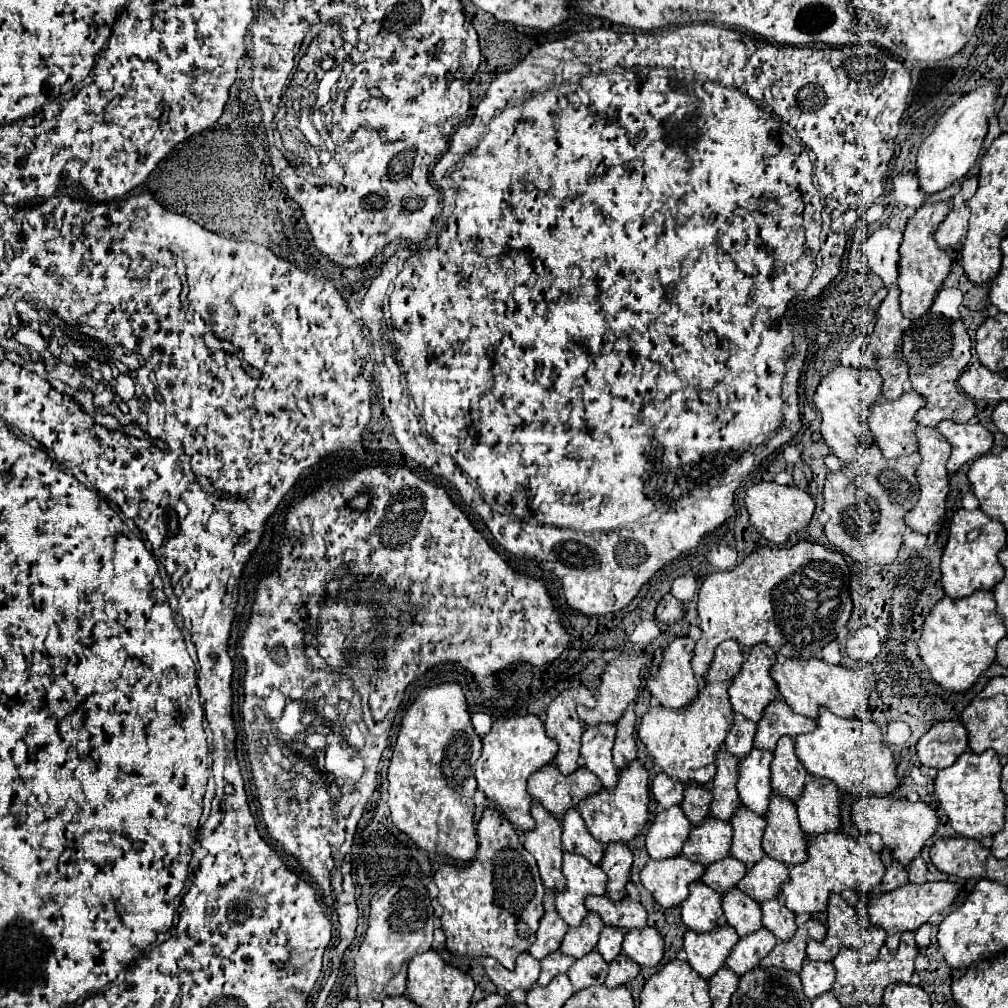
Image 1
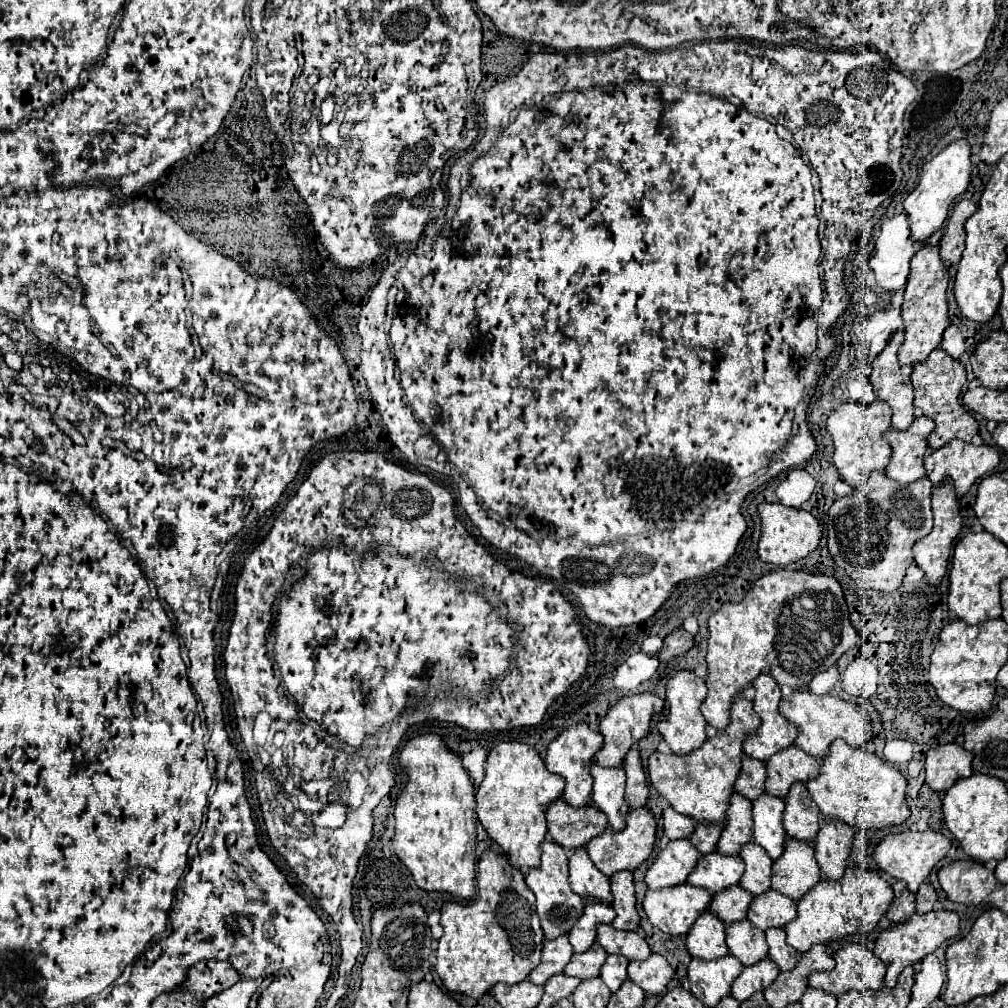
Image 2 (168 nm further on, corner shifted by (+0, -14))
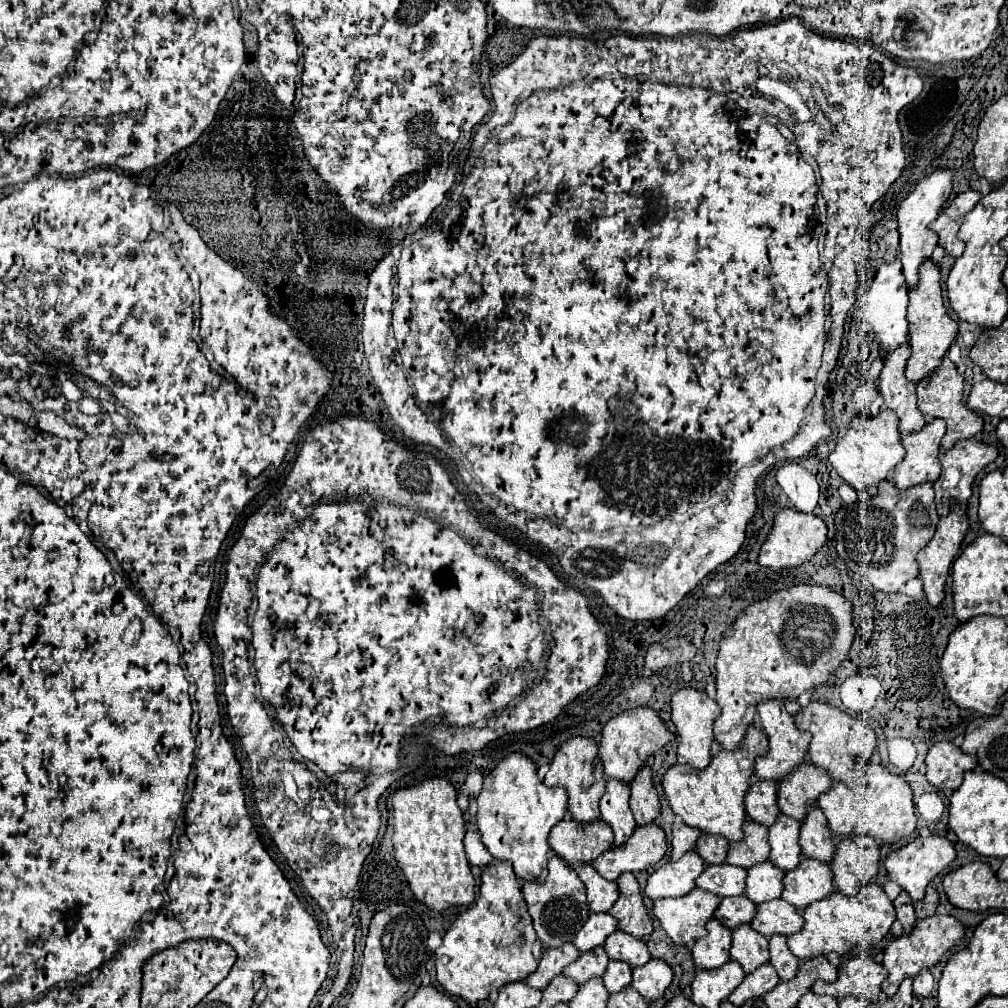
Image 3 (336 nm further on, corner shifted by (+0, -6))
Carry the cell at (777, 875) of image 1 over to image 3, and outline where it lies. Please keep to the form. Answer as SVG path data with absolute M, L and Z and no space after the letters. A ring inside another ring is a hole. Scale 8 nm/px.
M775 899L773 903L761 903L761 907L757 907L757 915L751 921L751 927L765 937L773 935L789 937L801 931L803 915L793 911L789 903L785 903L783 899Z

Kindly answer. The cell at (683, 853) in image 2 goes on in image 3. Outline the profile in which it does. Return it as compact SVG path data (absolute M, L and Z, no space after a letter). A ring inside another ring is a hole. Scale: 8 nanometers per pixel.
M689 851L683 855L679 863L667 861L657 873L647 879L645 895L649 899L663 899L663 897L685 897L695 889L695 879L705 871L703 859Z

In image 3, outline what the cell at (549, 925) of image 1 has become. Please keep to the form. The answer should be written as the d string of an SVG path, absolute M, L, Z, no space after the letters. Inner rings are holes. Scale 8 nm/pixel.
M565 943L565 945L557 947L557 949L547 949L547 951L543 953L543 959L541 959L537 971L533 971L533 973L527 977L525 983L527 983L529 987L535 987L535 989L541 989L541 991L543 991L543 989L553 981L553 977L561 975L563 969L565 969L569 963L573 963L573 959L577 959L579 955L581 955L581 953L577 951L577 947L575 947L573 943Z

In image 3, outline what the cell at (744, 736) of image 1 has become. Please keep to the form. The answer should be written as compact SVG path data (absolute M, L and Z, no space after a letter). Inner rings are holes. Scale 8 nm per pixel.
M755 781L749 789L749 795L745 797L745 805L747 805L747 815L753 821L771 827L781 815L781 809L777 805L777 785Z

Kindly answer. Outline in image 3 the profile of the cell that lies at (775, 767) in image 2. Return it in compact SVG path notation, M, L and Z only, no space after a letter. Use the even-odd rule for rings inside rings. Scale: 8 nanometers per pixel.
M805 763L797 775L789 775L779 787L779 807L785 815L803 821L805 813L817 803L817 797L829 791L833 781L825 771Z

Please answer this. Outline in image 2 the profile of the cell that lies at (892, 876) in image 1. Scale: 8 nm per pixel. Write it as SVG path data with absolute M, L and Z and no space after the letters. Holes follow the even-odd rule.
M899 879L893 883L893 893L895 893L893 903L889 905L885 915L891 923L901 923L901 921L909 919L909 915L915 913L915 895Z

